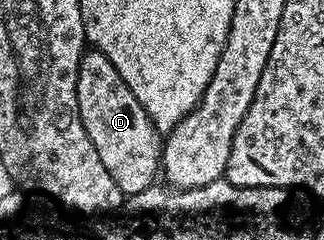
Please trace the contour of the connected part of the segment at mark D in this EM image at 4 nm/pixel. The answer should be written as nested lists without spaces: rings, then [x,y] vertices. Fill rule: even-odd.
[[[89,49],[81,57],[76,99],[84,130],[122,194],[143,191],[154,184],[162,168],[162,134],[158,133],[143,103],[135,99],[131,87],[123,83],[122,75],[102,52]]]

